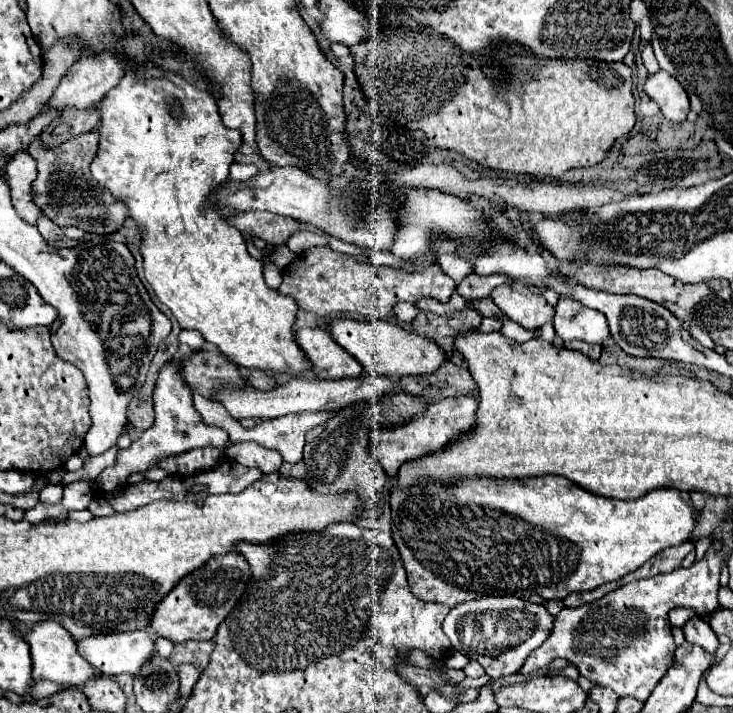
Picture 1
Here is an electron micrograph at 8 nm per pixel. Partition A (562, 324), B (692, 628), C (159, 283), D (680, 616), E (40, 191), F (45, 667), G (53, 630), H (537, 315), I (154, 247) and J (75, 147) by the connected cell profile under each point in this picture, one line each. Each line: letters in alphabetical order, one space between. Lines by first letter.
A
B
C I
D
E J
F G
H

